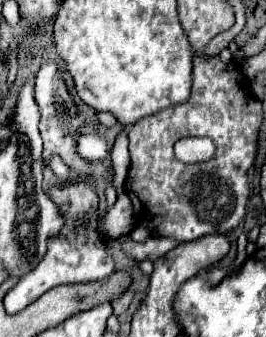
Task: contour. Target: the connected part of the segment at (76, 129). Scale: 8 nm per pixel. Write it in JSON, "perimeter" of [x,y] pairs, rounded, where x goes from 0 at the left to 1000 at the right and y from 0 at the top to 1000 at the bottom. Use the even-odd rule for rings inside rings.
{"perimeter":[[[169,181],[162,199],[147,205],[139,217],[139,234],[132,234],[132,294],[139,294],[139,312],[147,312],[147,329],[154,329],[154,365],[147,365],[147,383],[154,383],[154,407],[162,407],[162,424],[169,424],[169,448],[162,448],[162,472],[184,484],[192,460],[229,460],[237,478],[267,496],[267,501],[289,501],[312,525],[342,525],[342,531],[387,531],[410,507],[395,501],[395,490],[372,478],[372,484],[335,484],[335,478],[312,478],[289,448],[282,448],[282,430],[289,430],[289,407],[305,401],[305,377],[320,371],[312,347],[297,341],[297,323],[289,312],[274,306],[252,258],[244,258],[244,240],[229,234],[229,217],[222,217],[222,199],[214,187],[199,181]]]}

